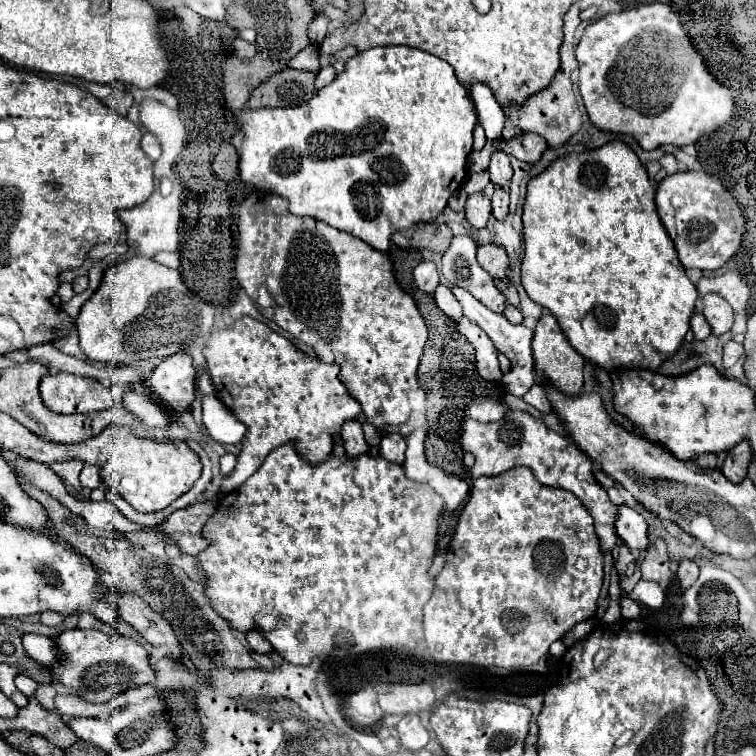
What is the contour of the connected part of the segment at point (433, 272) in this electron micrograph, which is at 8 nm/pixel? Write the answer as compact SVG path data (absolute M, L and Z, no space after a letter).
M421 262L415 270L413 270L413 280L417 284L419 290L433 294L437 284L439 284L439 272L435 268L433 262Z

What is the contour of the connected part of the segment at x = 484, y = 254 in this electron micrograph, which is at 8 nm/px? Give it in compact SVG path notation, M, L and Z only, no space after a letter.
M483 244L477 248L477 262L493 276L503 280L509 268L509 258L507 252L501 246L495 244Z

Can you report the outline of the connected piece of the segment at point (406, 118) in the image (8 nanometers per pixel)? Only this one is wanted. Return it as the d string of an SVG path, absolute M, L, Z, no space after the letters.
M409 46L369 48L365 52L355 54L345 64L345 70L329 86L319 90L307 104L295 106L295 108L243 110L241 112L241 128L245 132L245 138L243 138L243 148L239 152L239 172L241 172L243 182L287 198L291 214L321 220L325 224L331 224L333 228L345 230L345 232L361 238L363 242L367 242L369 246L373 246L379 252L387 252L389 250L389 238L393 232L407 230L417 222L435 220L443 212L443 208L447 206L449 198L457 190L461 190L463 180L467 178L467 158L473 150L475 124L477 124L477 112L473 108L473 102L469 100L467 90L455 78L451 64L447 64L445 60L441 60L429 52L409 48Z

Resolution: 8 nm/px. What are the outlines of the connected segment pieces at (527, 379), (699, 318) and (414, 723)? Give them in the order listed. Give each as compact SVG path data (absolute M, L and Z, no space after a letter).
M453 286L451 292L453 292L453 296L459 300L459 304L461 304L461 308L463 308L463 316L465 316L467 320L473 320L475 324L479 324L479 326L483 328L483 332L491 338L493 346L495 346L501 354L505 354L505 356L509 358L511 368L509 368L507 374L503 374L501 384L507 388L507 392L511 392L511 394L515 394L515 396L523 396L523 394L535 384L535 372L531 370L531 366L533 366L533 358L531 358L531 338L533 338L533 330L529 330L529 328L523 326L523 324L513 326L513 324L511 324L505 316L501 316L501 314L491 314L491 310L487 310L479 300L475 300L475 298L473 298L471 294L467 294L467 290L463 290L463 288Z
M701 308L695 310L695 316L691 318L691 330L695 334L695 340L705 340L711 334L711 326L707 326L707 320L701 314Z
M417 714L403 716L397 724L397 734L399 734L401 746L411 750L411 752L417 752L417 750L425 748L425 744L429 742L429 736L431 736Z

